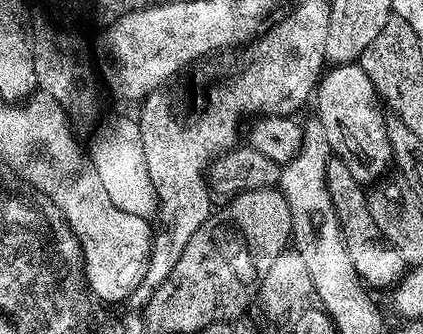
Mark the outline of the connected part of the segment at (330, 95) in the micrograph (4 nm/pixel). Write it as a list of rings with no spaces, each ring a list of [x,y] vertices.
[[[356,62],[330,66],[318,82],[315,103],[316,99],[315,117],[327,133],[333,155],[341,159],[347,169],[351,169],[362,185],[368,184],[368,179],[376,180],[385,163],[393,163],[393,154],[391,141],[387,141],[387,115],[380,106],[376,107],[379,96],[371,85],[371,77],[367,77],[365,70]]]

